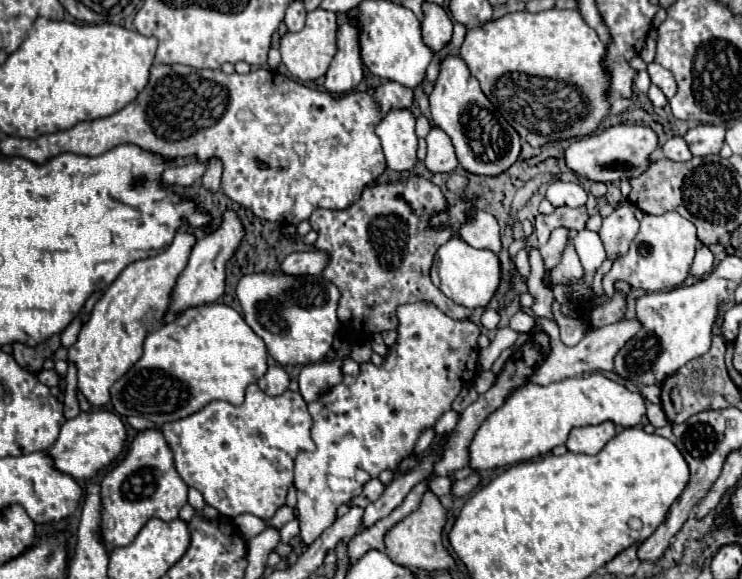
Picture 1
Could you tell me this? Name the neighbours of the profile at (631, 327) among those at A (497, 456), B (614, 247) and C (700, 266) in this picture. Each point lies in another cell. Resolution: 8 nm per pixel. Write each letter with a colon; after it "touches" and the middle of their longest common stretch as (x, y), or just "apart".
A: touches (563, 378)
B: apart
C: apart

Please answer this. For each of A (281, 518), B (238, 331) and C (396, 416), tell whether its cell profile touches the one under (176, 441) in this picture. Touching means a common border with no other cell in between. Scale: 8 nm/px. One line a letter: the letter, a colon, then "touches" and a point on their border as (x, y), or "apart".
A: touches (275, 512)
B: touches (210, 402)
C: touches (305, 449)

